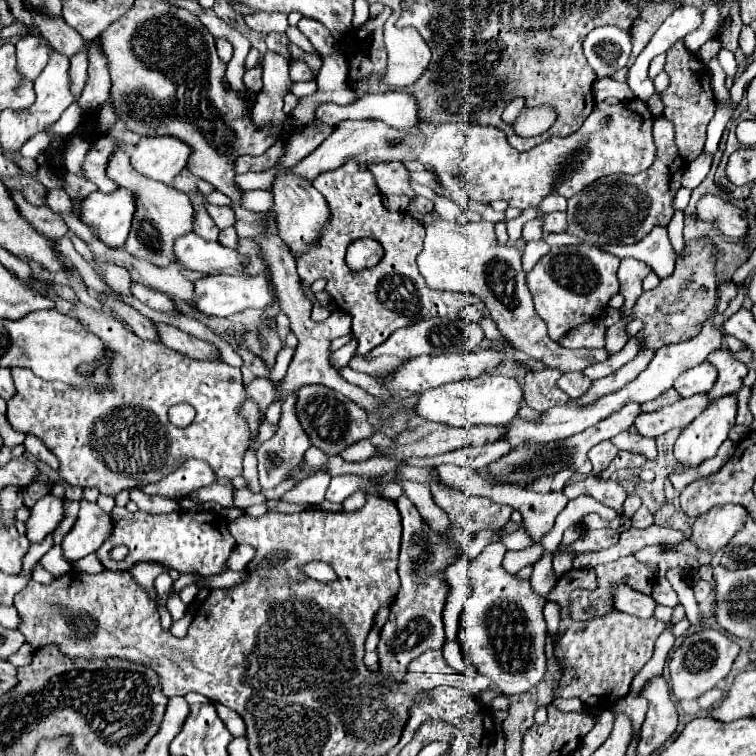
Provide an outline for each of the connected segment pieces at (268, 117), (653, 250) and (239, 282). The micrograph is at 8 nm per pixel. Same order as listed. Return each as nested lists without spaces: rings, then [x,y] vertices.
[[[266,51],[262,57],[262,71],[264,71],[264,87],[256,97],[256,103],[252,107],[252,123],[256,129],[262,129],[264,125],[284,125],[284,101],[282,97],[288,93],[290,77],[288,77],[288,65],[290,61],[282,57],[280,53]]]
[[[656,227],[656,231],[652,231],[648,237],[644,237],[642,241],[631,245],[622,245],[622,243],[600,244],[596,245],[598,249],[604,249],[606,253],[616,255],[618,259],[624,257],[634,257],[640,259],[648,265],[652,265],[654,273],[660,279],[666,279],[668,275],[674,273],[674,265],[676,265],[676,253],[672,249],[672,243],[668,239],[668,233],[664,227]]]
[[[206,275],[194,281],[194,301],[190,303],[196,311],[214,317],[228,317],[232,313],[244,311],[248,307],[266,309],[276,301],[274,285],[264,277],[244,277],[244,275]]]

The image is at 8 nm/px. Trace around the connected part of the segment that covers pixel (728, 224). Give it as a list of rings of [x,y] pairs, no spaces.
[[[706,195],[698,201],[698,217],[716,223],[718,229],[732,239],[744,239],[750,231],[746,213],[740,207],[726,203],[716,195]]]

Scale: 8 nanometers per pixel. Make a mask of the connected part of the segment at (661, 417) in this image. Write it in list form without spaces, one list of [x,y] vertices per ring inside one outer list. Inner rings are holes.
[[[702,393],[700,397],[680,399],[674,405],[662,407],[652,413],[640,413],[634,419],[634,427],[644,437],[658,437],[668,433],[670,429],[684,429],[688,427],[704,409],[708,407],[708,397]]]

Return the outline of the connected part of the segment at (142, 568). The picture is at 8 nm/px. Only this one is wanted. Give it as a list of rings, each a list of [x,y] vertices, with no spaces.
[[[142,561],[142,563],[136,563],[132,569],[130,569],[130,573],[136,577],[136,581],[138,583],[142,583],[142,587],[148,587],[148,591],[154,595],[156,591],[154,591],[154,587],[152,587],[152,583],[154,583],[154,579],[162,573],[162,571],[168,571],[168,567],[160,567],[158,563],[152,563],[152,561]]]

